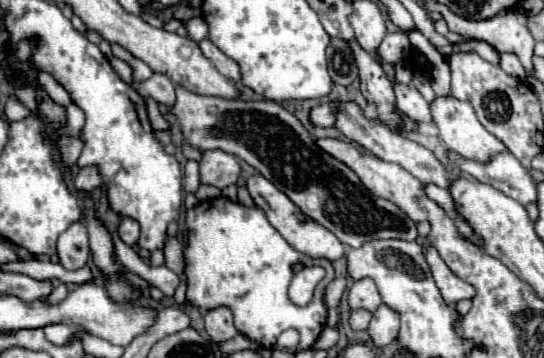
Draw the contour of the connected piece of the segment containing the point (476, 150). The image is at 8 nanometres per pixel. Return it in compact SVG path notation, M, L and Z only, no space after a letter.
M449 94L449 96L435 96L435 100L429 104L429 108L431 108L431 116L433 116L435 126L439 128L439 138L445 142L447 150L453 150L453 152L457 152L465 158L473 158L473 160L479 160L479 162L487 162L497 152L507 150L501 140L497 140L491 132L487 132L481 126L481 122L477 120L475 110L471 108L471 104L467 104L463 100L457 100Z

